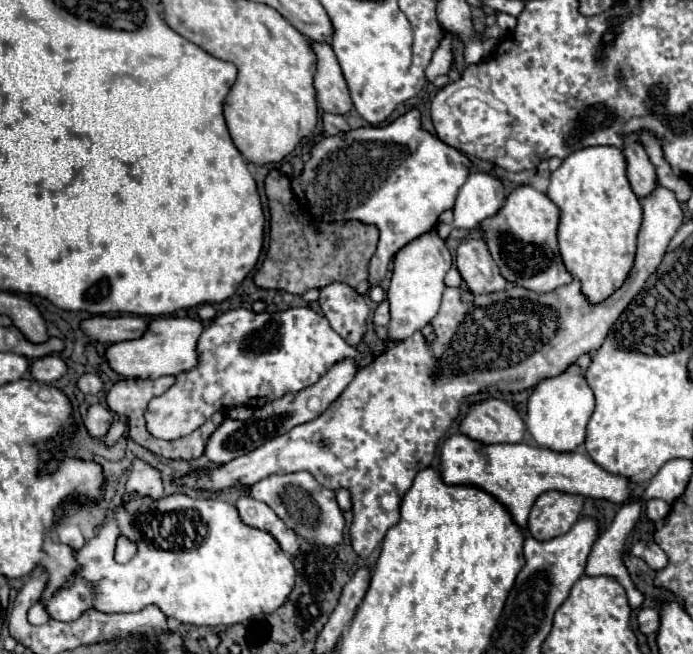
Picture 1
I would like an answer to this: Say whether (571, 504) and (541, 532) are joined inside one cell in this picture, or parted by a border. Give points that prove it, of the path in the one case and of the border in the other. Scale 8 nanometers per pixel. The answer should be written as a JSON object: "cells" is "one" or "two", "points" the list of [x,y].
{"cells":"one","points":[[553,512],[552,526]]}

